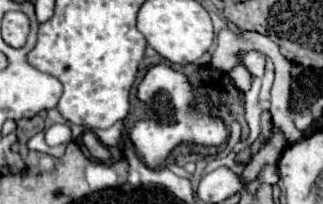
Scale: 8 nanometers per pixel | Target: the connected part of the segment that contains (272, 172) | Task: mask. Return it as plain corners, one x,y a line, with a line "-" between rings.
265,165
265,167
263,167
263,171
261,171
261,175
259,175
259,181
275,185
275,183
279,181
279,171
277,171
277,165

